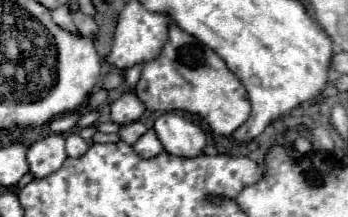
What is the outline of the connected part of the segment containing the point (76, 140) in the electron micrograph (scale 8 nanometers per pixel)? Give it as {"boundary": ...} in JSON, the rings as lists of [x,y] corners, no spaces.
{"boundary":[[[69,132],[67,134],[67,156],[79,158],[81,154],[85,154],[87,148],[89,148],[89,144],[77,132]]]}

